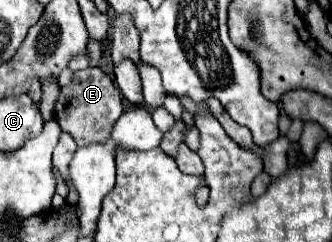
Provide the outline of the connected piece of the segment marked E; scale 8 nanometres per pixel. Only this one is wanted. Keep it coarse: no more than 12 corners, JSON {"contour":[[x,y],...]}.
{"contour":[[93,67],[61,89],[55,119],[77,147],[105,143],[121,91]]}

